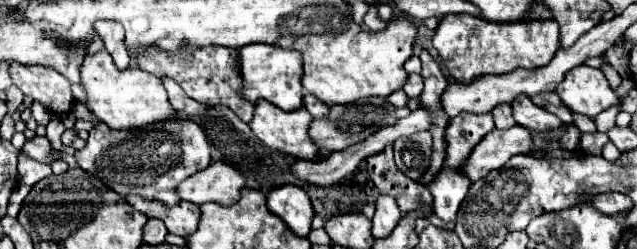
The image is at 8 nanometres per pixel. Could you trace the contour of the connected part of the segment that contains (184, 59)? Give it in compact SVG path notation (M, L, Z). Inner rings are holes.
M149 49L149 53L137 53L137 65L143 71L153 73L157 77L163 77L163 75L173 77L181 85L181 89L189 97L193 97L195 101L209 103L209 105L227 105L245 123L249 123L253 119L255 105L245 101L237 93L241 77L239 77L237 51L233 51L233 49L197 49L197 53L193 53L193 55L189 55L189 53L165 53L161 49Z

